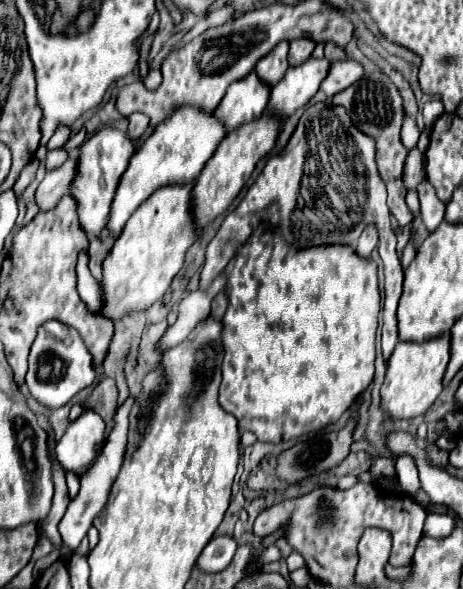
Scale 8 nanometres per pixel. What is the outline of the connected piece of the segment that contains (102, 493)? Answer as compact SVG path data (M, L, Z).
M127 396L127 400L123 402L123 406L117 408L117 414L115 414L115 424L111 428L111 434L99 454L99 458L95 460L95 464L81 476L81 490L79 494L71 500L65 516L61 518L59 522L59 532L61 532L61 538L63 538L63 544L73 552L77 550L77 546L81 544L83 536L87 534L89 526L93 524L93 518L101 512L101 508L105 506L107 498L109 498L109 492L111 492L111 486L113 486L113 480L117 478L117 472L121 468L121 460L125 456L125 446L127 446L127 432L129 432L129 412L135 404L135 396Z

